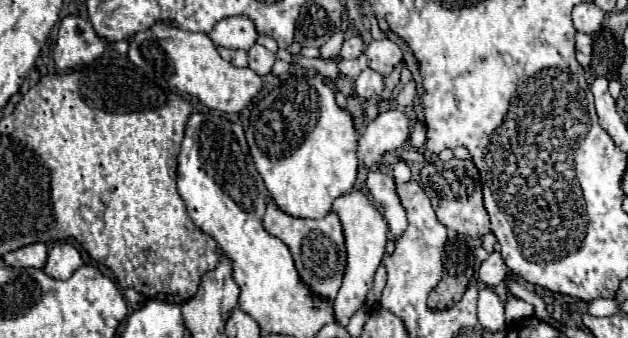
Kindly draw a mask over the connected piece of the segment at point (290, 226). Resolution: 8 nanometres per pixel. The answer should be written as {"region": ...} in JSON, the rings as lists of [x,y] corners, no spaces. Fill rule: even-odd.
{"region":[[[267,199],[267,209],[263,215],[263,227],[267,233],[273,237],[281,239],[297,265],[297,271],[301,279],[321,297],[335,299],[341,281],[343,281],[343,271],[347,265],[347,249],[345,249],[345,239],[343,239],[343,227],[335,211],[327,213],[323,219],[301,219],[301,217],[291,217],[289,213],[283,213],[275,205],[275,201]]]}

